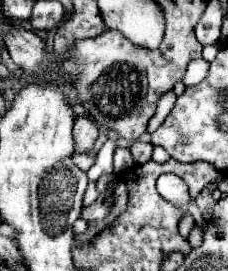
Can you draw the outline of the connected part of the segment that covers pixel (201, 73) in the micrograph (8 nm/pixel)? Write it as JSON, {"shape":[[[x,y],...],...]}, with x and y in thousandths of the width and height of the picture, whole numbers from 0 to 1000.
{"shape":[[[855,218],[820,247],[803,306],[811,314],[864,314],[873,299],[890,299],[908,284],[908,262],[917,262],[917,232],[899,218]]]}

